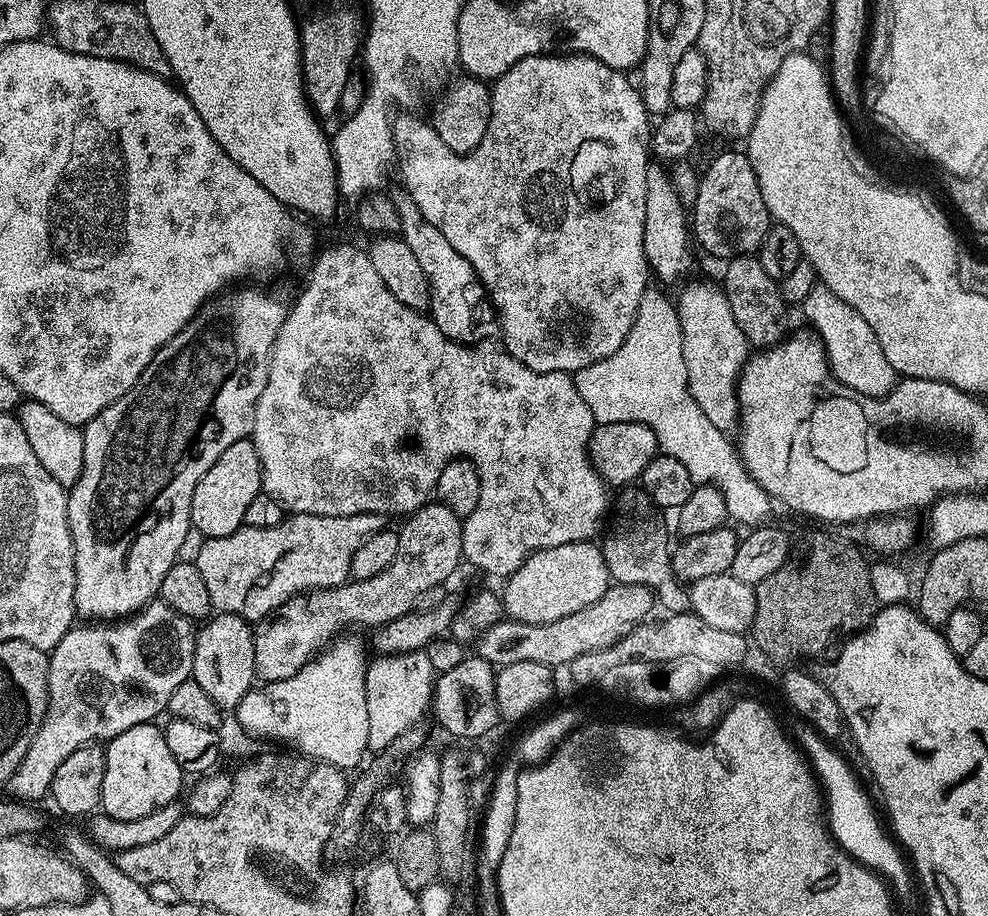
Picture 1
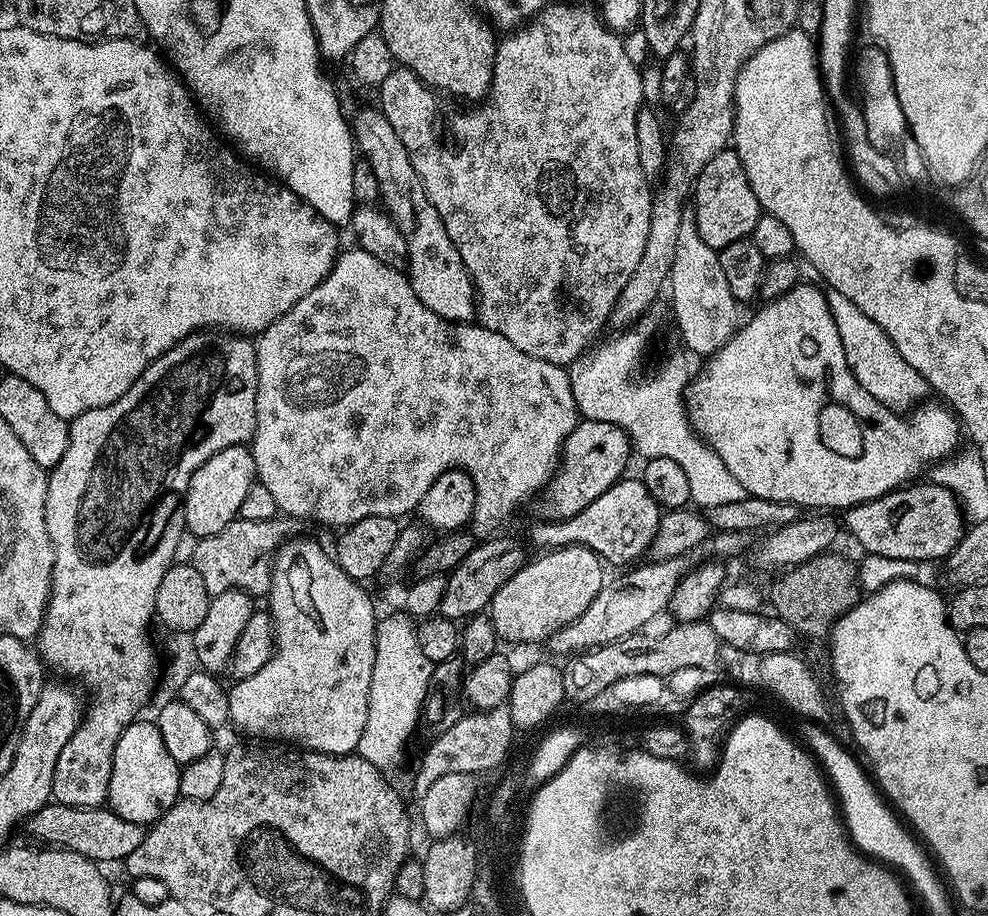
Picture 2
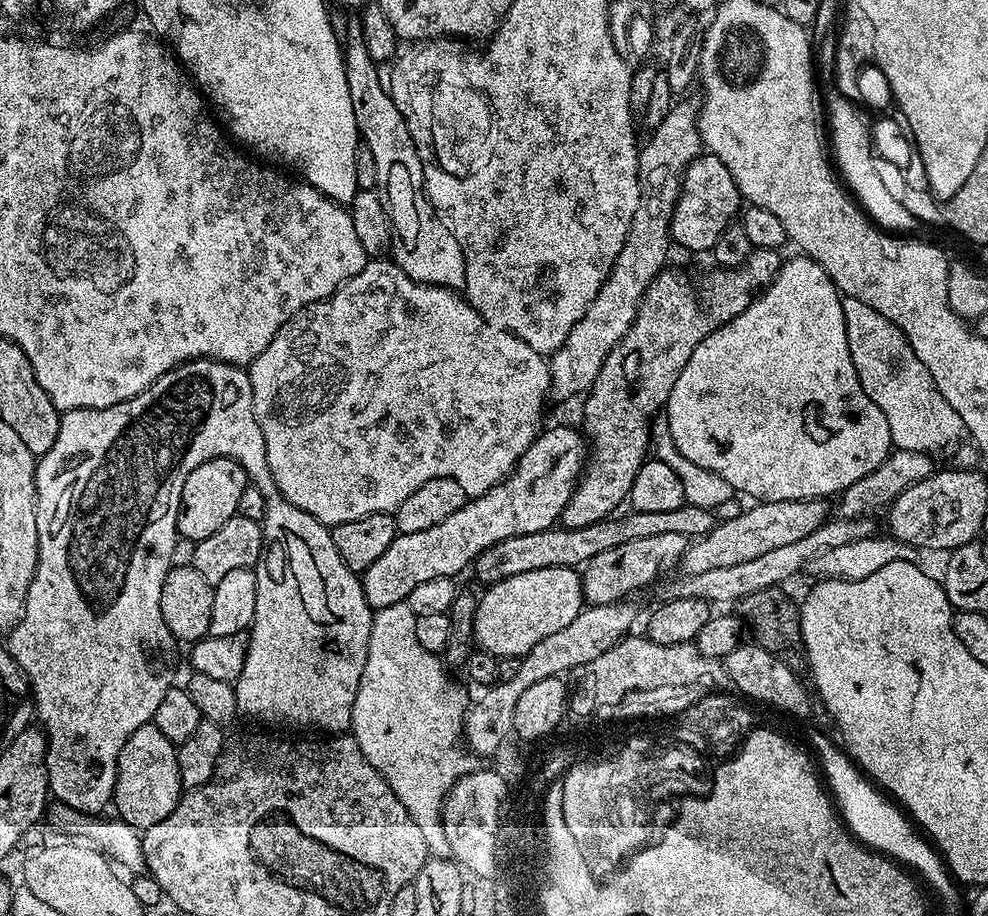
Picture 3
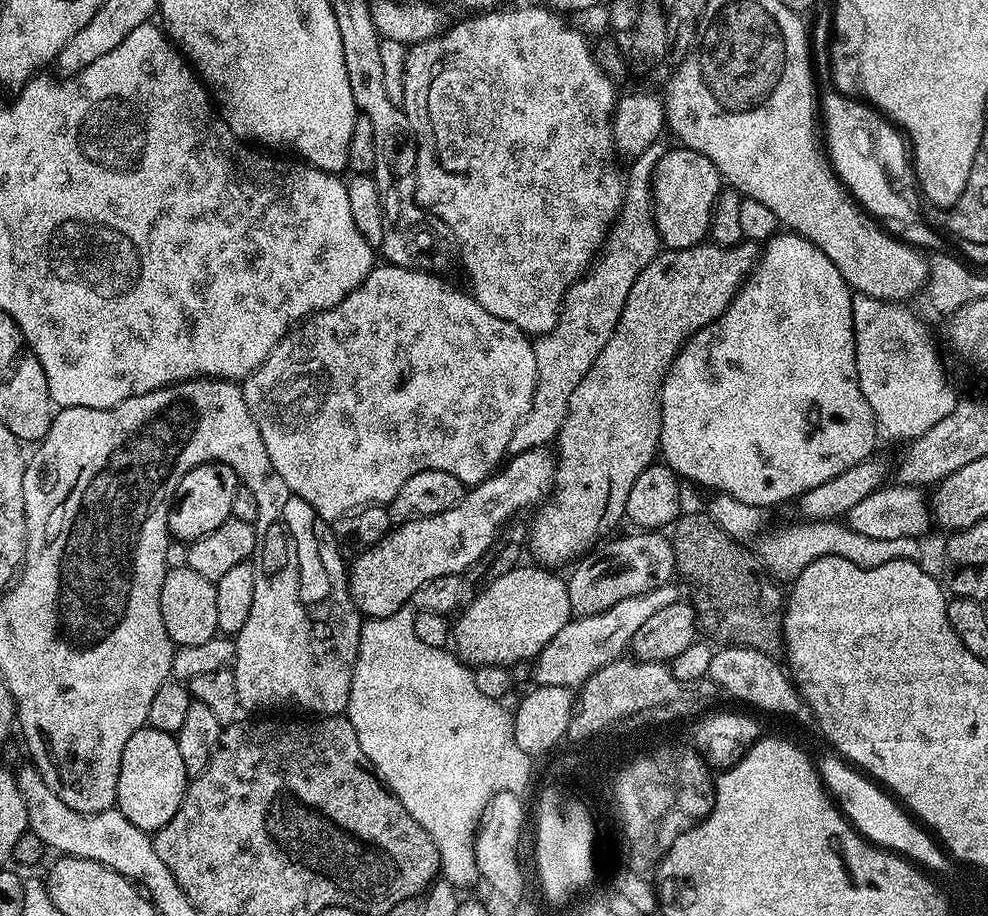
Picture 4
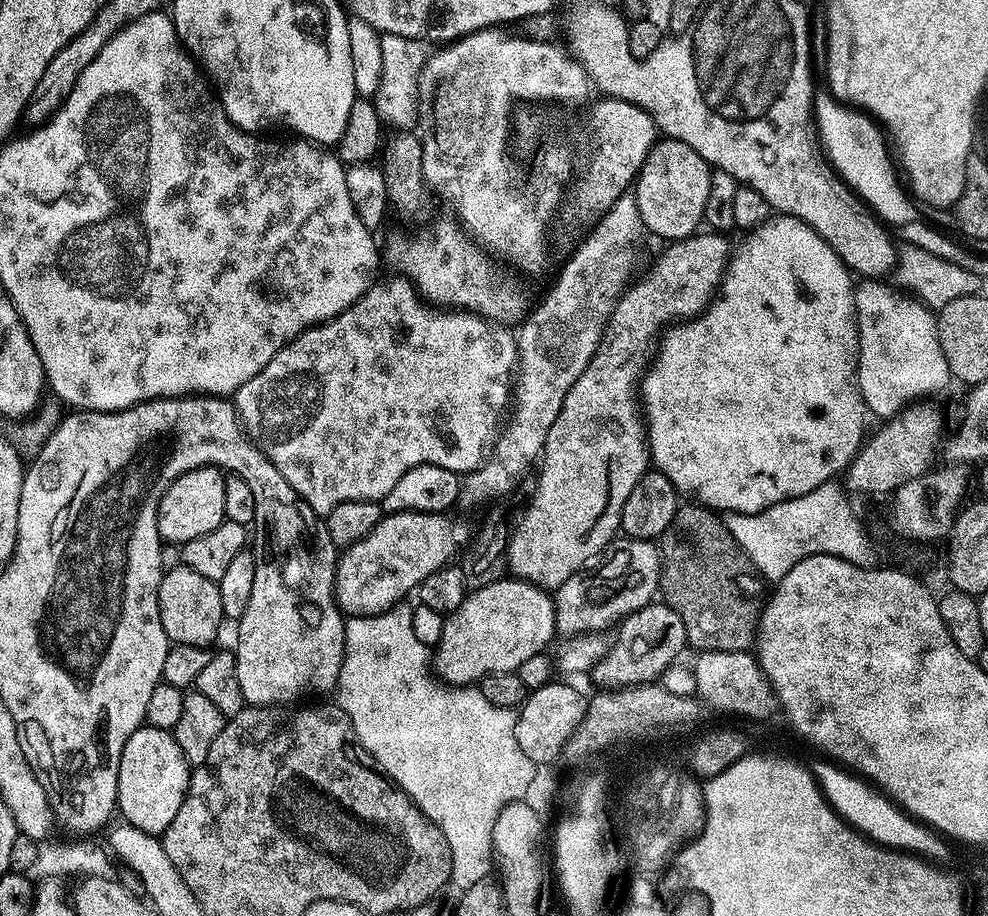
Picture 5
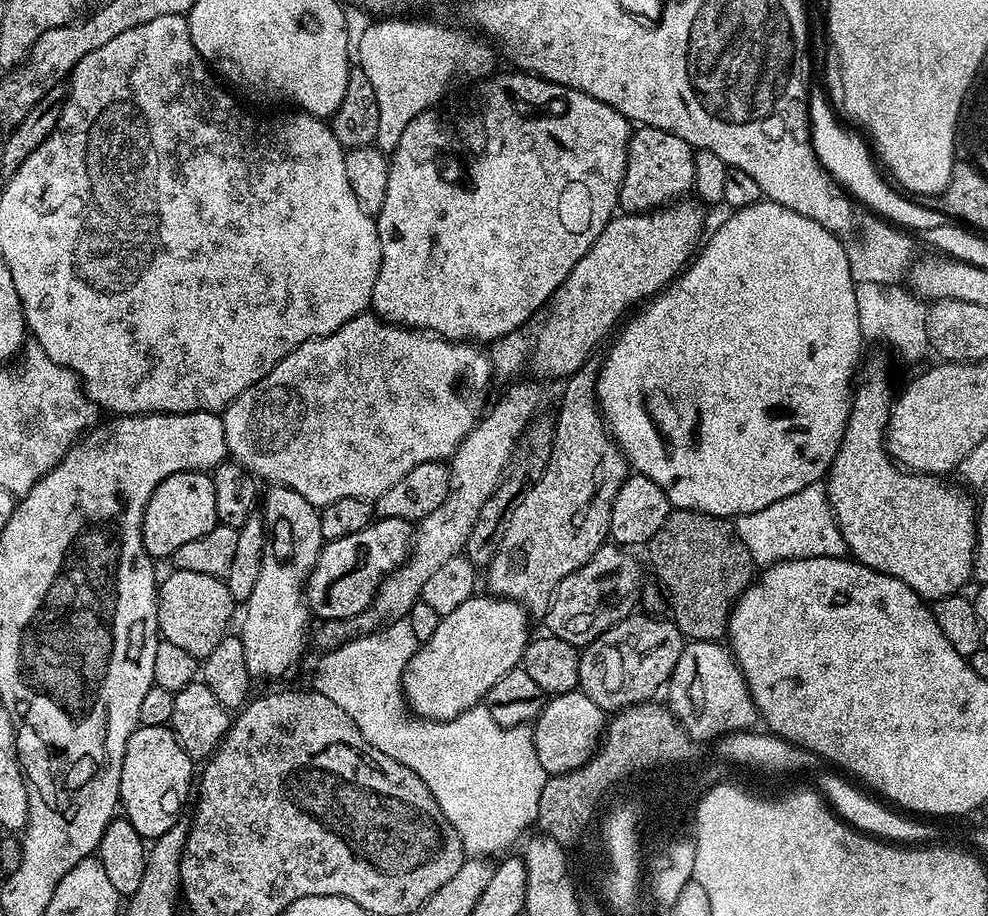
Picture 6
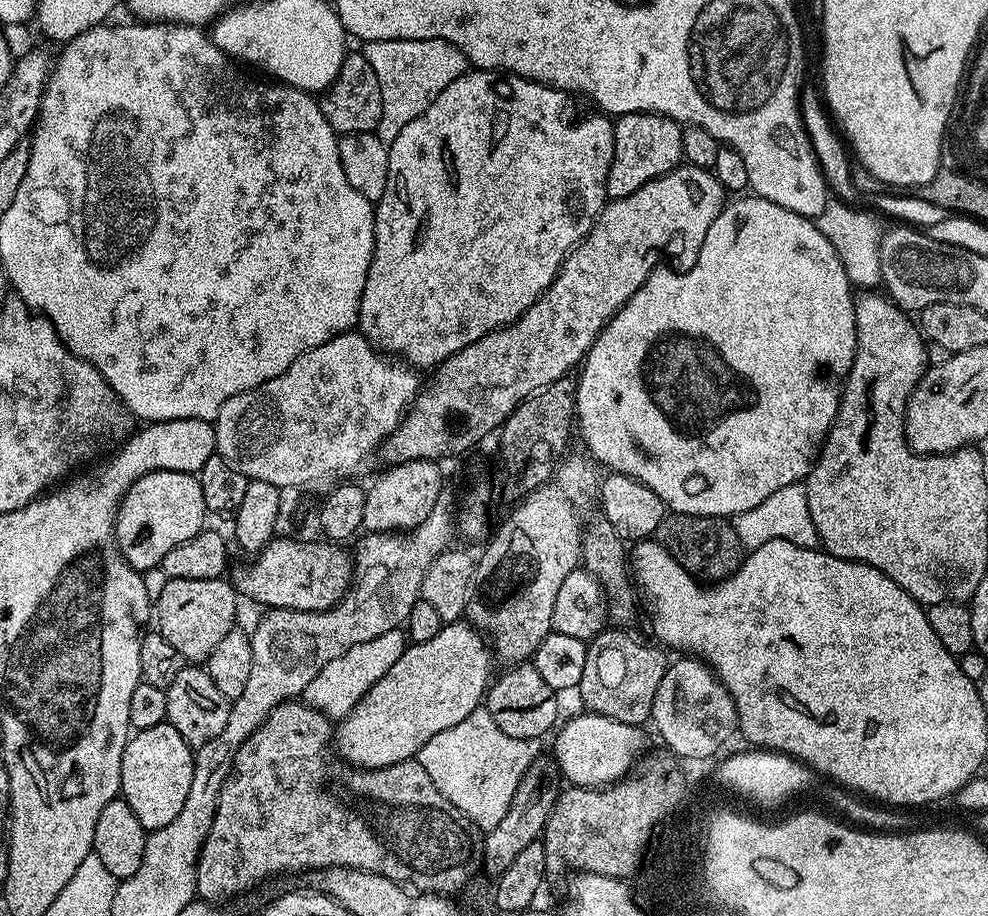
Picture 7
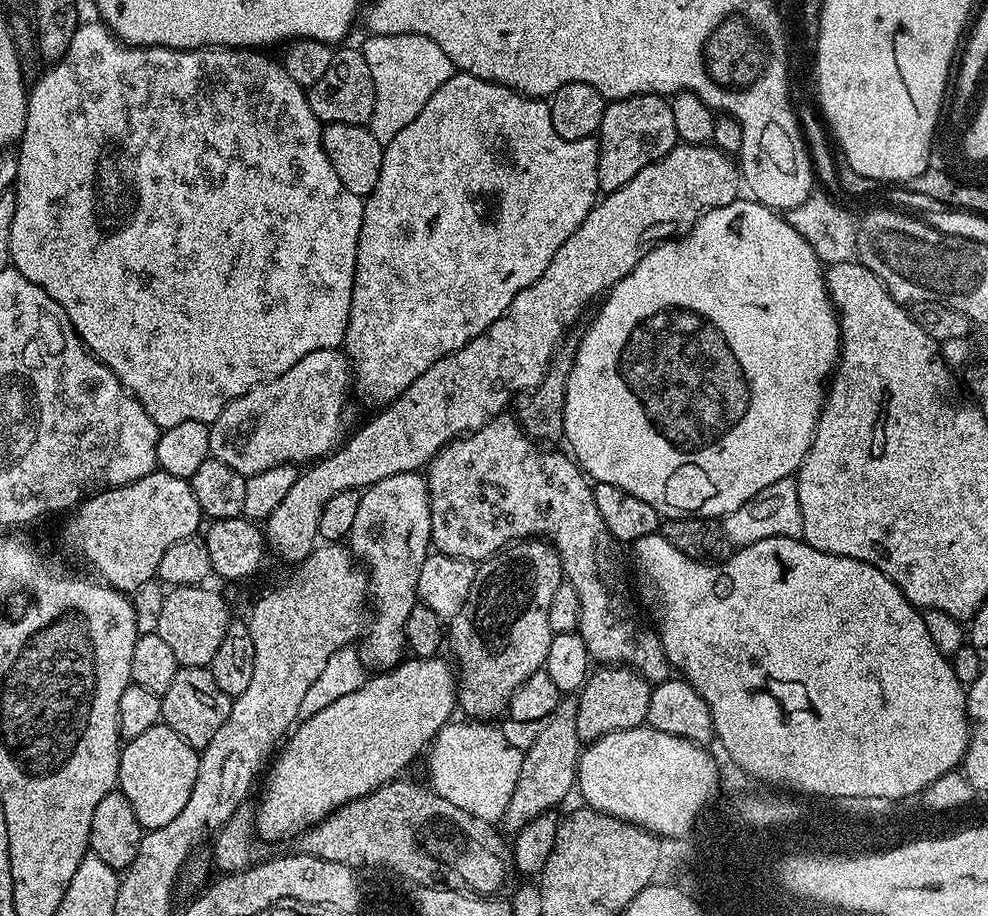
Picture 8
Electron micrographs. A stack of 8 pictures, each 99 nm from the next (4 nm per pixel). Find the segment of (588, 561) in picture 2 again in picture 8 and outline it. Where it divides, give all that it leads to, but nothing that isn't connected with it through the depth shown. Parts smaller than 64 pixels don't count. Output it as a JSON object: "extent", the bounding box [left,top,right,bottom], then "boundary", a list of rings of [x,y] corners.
{"extent":[254,656,458,840],"boundary":[[[426,656],[423,658],[405,659],[403,662],[397,664],[396,667],[389,668],[387,670],[381,671],[379,674],[373,675],[373,676],[376,676],[373,678],[373,680],[372,680],[372,677],[365,679],[364,683],[361,684],[358,690],[354,690],[350,694],[346,694],[342,698],[338,698],[338,702],[330,702],[330,706],[326,706],[326,710],[318,710],[318,714],[314,714],[313,716],[304,716],[303,719],[301,719],[299,723],[297,723],[295,727],[291,729],[290,735],[287,737],[287,739],[289,738],[289,740],[286,741],[287,739],[285,739],[283,741],[283,744],[285,743],[284,749],[282,749],[283,748],[283,744],[282,744],[282,747],[279,749],[279,751],[275,753],[275,756],[277,755],[276,761],[273,762],[272,769],[270,769],[268,772],[268,781],[265,782],[264,793],[262,793],[260,796],[260,812],[258,808],[258,815],[255,817],[255,820],[254,820],[254,828],[255,828],[255,831],[258,833],[259,839],[261,836],[261,838],[264,840],[284,840],[287,838],[287,836],[294,835],[293,837],[295,837],[297,834],[303,834],[307,832],[308,829],[312,827],[312,825],[320,823],[320,821],[323,820],[324,817],[329,816],[330,813],[332,812],[335,812],[337,808],[341,808],[341,806],[343,806],[344,804],[348,804],[351,800],[357,800],[359,796],[365,796],[366,794],[370,794],[372,791],[374,791],[375,788],[381,788],[384,784],[389,784],[391,780],[397,779],[397,777],[399,777],[401,773],[403,773],[400,771],[402,771],[403,768],[406,767],[407,764],[410,763],[411,760],[414,759],[415,756],[418,755],[419,752],[423,750],[423,748],[425,751],[425,749],[427,749],[429,745],[431,745],[432,741],[435,740],[436,735],[439,734],[441,728],[445,727],[445,725],[447,725],[449,721],[451,721],[448,719],[451,718],[452,711],[454,713],[457,711],[458,705],[456,702],[456,685],[458,683],[458,680],[457,680],[457,677],[454,675],[453,669],[450,667],[449,661],[447,659],[445,659],[446,661],[440,660],[440,659],[441,658],[437,658],[436,656]]]}

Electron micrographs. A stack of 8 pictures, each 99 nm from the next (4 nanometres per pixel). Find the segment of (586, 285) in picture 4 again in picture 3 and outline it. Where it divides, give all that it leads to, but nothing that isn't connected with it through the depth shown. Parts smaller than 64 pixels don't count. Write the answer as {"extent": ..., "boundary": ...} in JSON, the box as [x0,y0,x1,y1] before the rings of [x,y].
{"extent":[548,102,702,400],"boundary":[[[688,102],[673,103],[666,118],[662,118],[662,122],[656,128],[651,129],[650,135],[652,137],[645,144],[643,141],[638,158],[638,178],[640,179],[638,210],[634,210],[634,218],[630,222],[630,230],[626,234],[626,242],[602,286],[602,290],[598,290],[598,294],[594,298],[594,302],[590,302],[586,314],[582,314],[582,318],[572,327],[568,341],[557,352],[552,353],[548,360],[548,373],[552,379],[550,392],[553,397],[557,396],[560,400],[568,400],[571,396],[578,395],[577,397],[579,397],[581,394],[587,393],[588,389],[592,387],[594,378],[598,378],[598,370],[602,370],[602,362],[606,362],[606,354],[610,354],[610,350],[614,346],[618,346],[618,342],[630,330],[630,326],[638,314],[638,306],[642,302],[650,282],[654,282],[654,278],[659,272],[664,271],[669,263],[668,244],[670,245],[672,235],[674,206],[680,197],[680,181],[684,178],[688,163],[695,160],[702,152],[700,131],[696,125],[697,105],[684,103]]]}

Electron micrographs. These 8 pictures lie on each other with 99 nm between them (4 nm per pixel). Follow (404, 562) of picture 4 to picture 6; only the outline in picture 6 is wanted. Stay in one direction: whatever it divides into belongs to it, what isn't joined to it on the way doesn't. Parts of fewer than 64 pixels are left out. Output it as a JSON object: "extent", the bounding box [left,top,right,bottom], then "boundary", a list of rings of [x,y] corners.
{"extent":[306,516,414,622],"boundary":[[[385,516],[373,519],[367,528],[358,530],[358,534],[346,534],[346,538],[327,541],[315,566],[308,574],[306,603],[311,615],[321,616],[321,621],[324,622],[352,622],[360,611],[361,615],[371,605],[376,591],[380,589],[380,581],[409,555],[413,540],[414,528],[409,521],[397,516]]]}

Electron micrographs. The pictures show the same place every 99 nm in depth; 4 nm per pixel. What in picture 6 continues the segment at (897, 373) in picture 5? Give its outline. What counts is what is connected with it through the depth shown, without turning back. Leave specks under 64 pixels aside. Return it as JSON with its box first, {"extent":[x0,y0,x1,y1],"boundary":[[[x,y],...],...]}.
{"extent":[856,282,929,360],"boundary":[[[862,282],[856,286],[856,301],[860,335],[865,341],[885,340],[898,355],[908,360],[920,360],[924,355],[929,355],[926,334],[928,304],[915,292],[899,283]]]}

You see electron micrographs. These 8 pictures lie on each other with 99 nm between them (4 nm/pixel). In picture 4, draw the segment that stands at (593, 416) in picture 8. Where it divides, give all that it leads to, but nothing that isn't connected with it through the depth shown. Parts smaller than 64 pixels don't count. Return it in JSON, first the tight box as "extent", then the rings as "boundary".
{"extent":[659,230,878,510],"boundary":[[[784,230],[767,241],[751,276],[744,281],[743,287],[732,299],[732,305],[717,320],[710,322],[688,339],[676,355],[676,361],[664,380],[664,387],[660,389],[662,430],[659,446],[663,463],[673,468],[677,476],[685,481],[693,480],[704,488],[713,488],[713,493],[733,496],[738,498],[738,502],[746,502],[758,510],[765,510],[764,508],[771,504],[784,504],[792,499],[795,501],[814,490],[814,486],[822,486],[830,482],[830,478],[869,459],[875,453],[872,451],[876,448],[878,425],[876,416],[870,410],[870,402],[866,402],[866,394],[862,394],[858,382],[852,317],[853,295],[838,266],[834,266],[834,262],[830,262],[830,258],[822,254],[822,250],[811,244],[806,237],[798,236],[791,230]]]}

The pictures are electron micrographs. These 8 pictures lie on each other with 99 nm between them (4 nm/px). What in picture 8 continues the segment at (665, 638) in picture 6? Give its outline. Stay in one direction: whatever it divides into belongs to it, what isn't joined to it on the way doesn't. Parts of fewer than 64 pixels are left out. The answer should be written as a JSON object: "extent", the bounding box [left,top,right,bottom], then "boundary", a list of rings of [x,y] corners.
{"extent":[576,666,653,742],"boundary":[[[600,666],[587,677],[576,700],[576,733],[581,742],[601,740],[611,732],[629,732],[648,719],[653,685],[627,666]]]}

